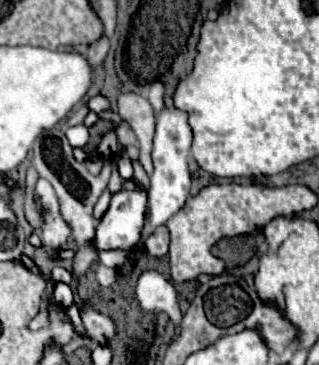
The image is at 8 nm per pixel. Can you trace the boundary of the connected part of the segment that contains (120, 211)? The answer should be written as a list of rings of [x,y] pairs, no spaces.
[[[142,188],[112,194],[110,206],[94,236],[96,250],[134,250],[142,246],[148,192]]]

